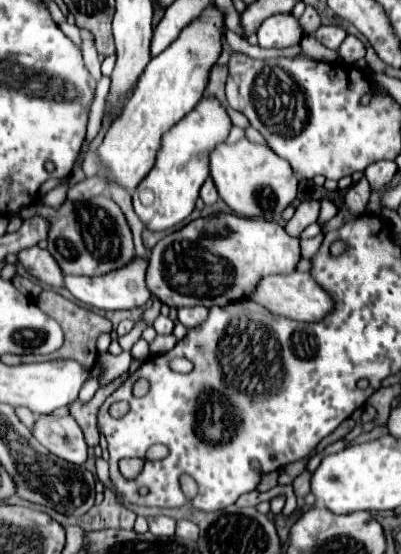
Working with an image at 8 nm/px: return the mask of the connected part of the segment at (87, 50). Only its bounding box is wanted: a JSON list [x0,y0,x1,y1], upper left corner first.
[80,29,102,79]

